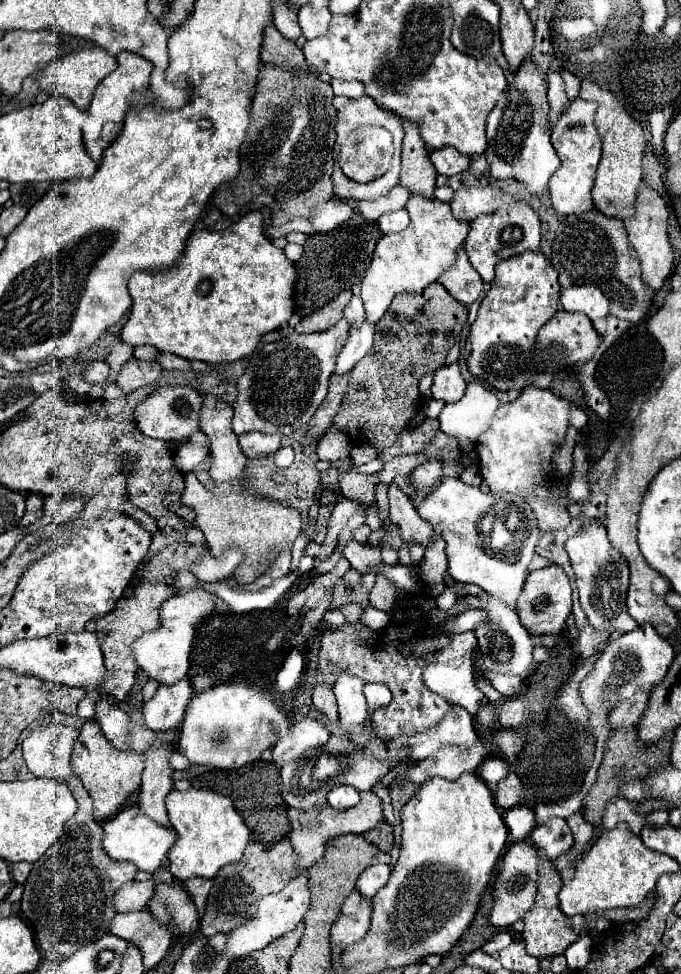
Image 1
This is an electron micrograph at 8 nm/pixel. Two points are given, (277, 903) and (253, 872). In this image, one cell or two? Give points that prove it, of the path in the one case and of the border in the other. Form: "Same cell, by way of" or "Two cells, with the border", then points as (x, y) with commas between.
Two cells, with the border (228, 935), (235, 928), (238, 928), (254, 917), (258, 910), (259, 902), (261, 902), (264, 895), (280, 892), (292, 879), (307, 873)

